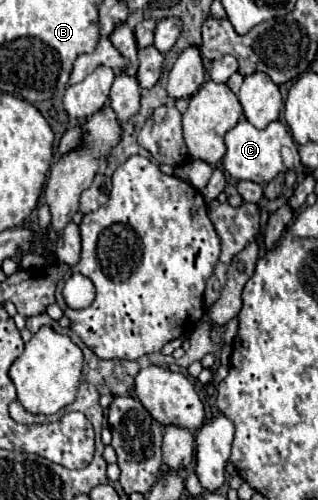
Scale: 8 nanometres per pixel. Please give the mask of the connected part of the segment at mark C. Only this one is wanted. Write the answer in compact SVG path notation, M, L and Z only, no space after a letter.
M241 119L227 135L225 135L227 153L223 157L223 169L235 181L253 181L253 183L269 183L277 177L277 173L285 173L289 169L300 169L301 162L298 154L298 145L294 143L289 129L273 121L265 129L255 129L247 119Z

